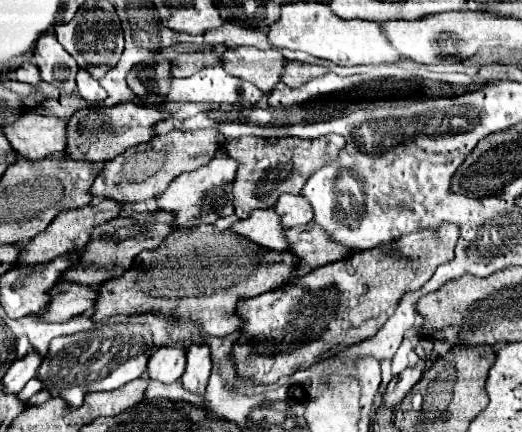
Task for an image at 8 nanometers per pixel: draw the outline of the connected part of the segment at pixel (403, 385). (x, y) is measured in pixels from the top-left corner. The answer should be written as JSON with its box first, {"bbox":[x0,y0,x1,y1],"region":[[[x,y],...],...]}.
{"bbox":[383,362,423,408],"region":[[[423,362],[417,368],[407,368],[403,374],[395,376],[383,394],[383,404],[391,404],[391,408],[397,408],[403,396],[407,396],[407,392],[411,392],[411,388],[421,380],[421,370]]]}

